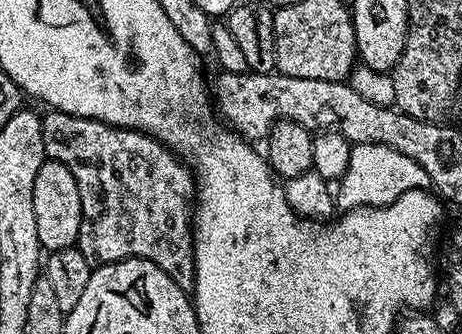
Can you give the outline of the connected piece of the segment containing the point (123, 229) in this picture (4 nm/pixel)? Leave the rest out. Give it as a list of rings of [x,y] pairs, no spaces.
[[[49,111],[41,118],[41,130],[43,131],[43,147],[48,160],[58,161],[71,171],[75,183],[79,189],[79,199],[81,200],[81,222],[79,223],[79,235],[75,246],[79,252],[94,266],[110,265],[116,261],[126,261],[129,257],[138,257],[144,261],[150,261],[162,269],[175,284],[182,289],[189,291],[193,287],[193,272],[195,263],[193,262],[193,226],[191,224],[191,198],[195,193],[195,178],[188,165],[182,163],[162,142],[136,130],[117,129],[114,125],[104,125],[101,121],[92,121],[86,117],[76,117],[66,113]]]

